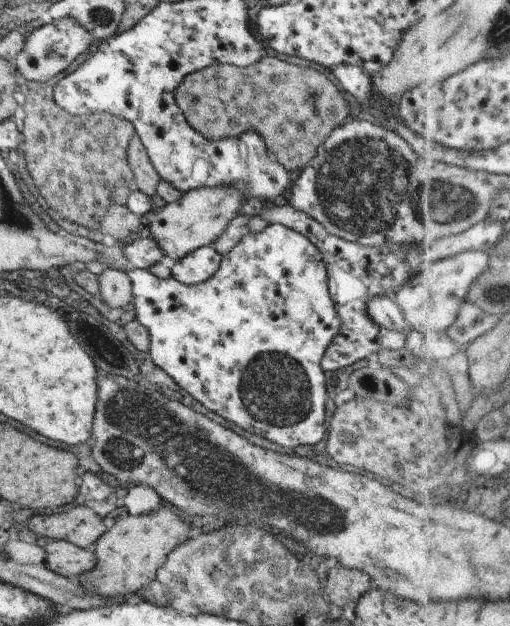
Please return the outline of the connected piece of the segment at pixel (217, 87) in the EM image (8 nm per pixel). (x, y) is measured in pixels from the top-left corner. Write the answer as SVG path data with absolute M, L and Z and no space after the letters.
M265 54L256 62L215 63L188 74L174 95L187 122L206 139L257 131L273 157L289 171L295 171L303 170L330 132L349 120L349 102L341 91L325 74L311 67Z

